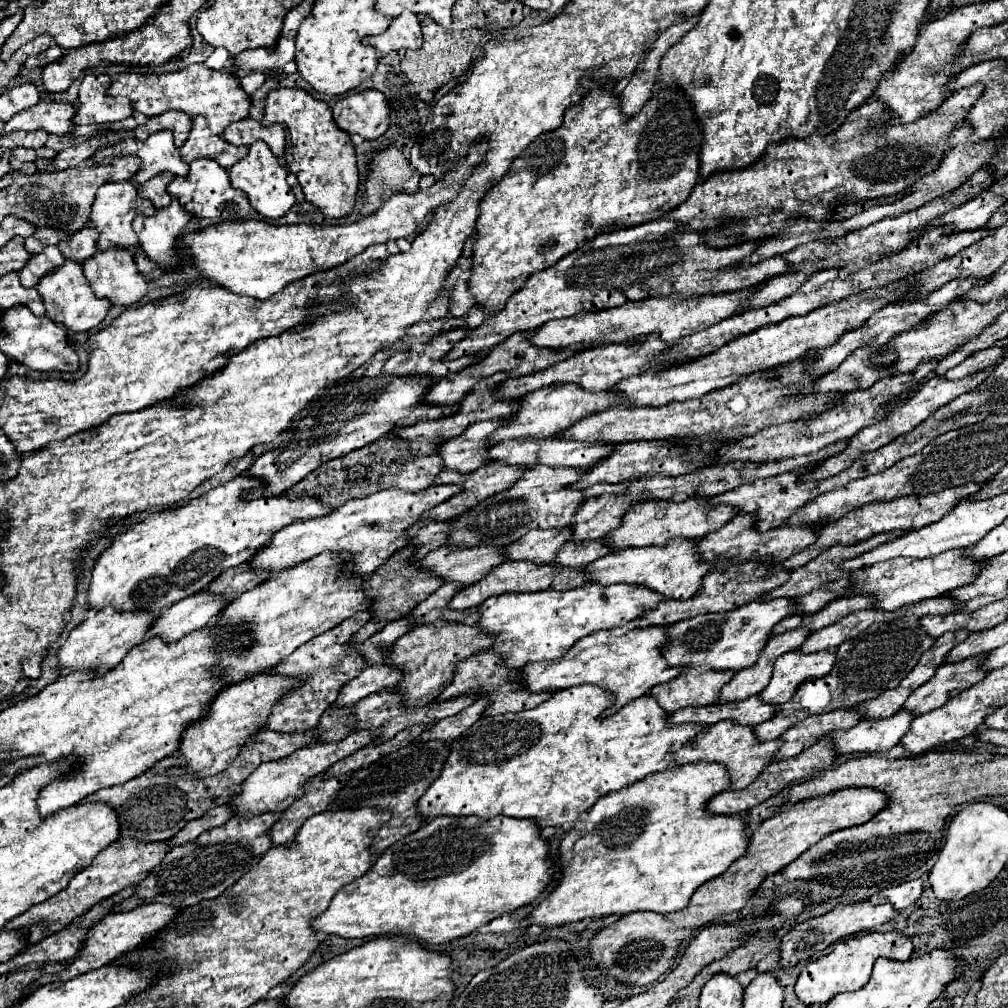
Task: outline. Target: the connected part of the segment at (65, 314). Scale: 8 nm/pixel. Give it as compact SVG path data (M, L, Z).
M66 261L64 267L60 267L60 271L52 271L52 275L44 277L40 281L40 287L36 287L36 289L46 305L46 315L54 323L60 323L74 333L82 333L82 331L90 331L90 329L98 327L110 311L110 303L106 299L98 299L94 295L90 283L86 281L86 277L82 273L82 267L76 263Z

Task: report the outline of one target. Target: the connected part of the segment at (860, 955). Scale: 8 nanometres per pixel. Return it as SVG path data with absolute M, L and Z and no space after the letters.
M890 931L890 933L868 933L868 935L848 939L848 941L840 941L834 945L834 949L828 955L820 957L804 967L804 971L800 973L798 983L796 983L796 995L806 1005L810 1005L810 1003L826 1005L838 993L856 991L856 989L864 987L870 979L872 965L878 957L908 961L912 957L912 939L898 931Z

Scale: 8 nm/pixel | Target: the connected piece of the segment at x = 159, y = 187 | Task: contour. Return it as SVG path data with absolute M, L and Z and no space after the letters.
M156 175L156 179L150 179L144 185L136 185L134 183L134 187L136 187L136 191L138 191L140 197L152 201L152 205L156 209L162 209L162 207L168 207L170 201L172 201L172 197L166 191L166 185L172 181L172 177L174 175Z

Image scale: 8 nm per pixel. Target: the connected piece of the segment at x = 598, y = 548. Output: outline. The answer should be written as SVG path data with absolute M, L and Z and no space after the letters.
M596 539L596 541L584 541L584 543L566 543L560 553L558 553L558 559L554 563L560 563L560 565L566 565L566 567L576 567L576 569L582 569L586 567L588 563L604 557L612 553L610 545L604 545L604 539Z

